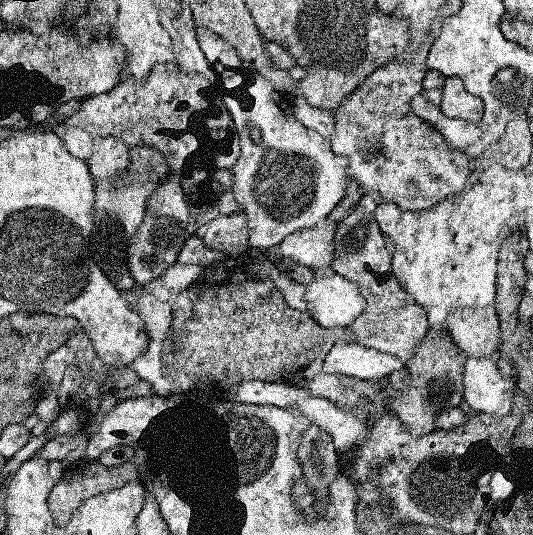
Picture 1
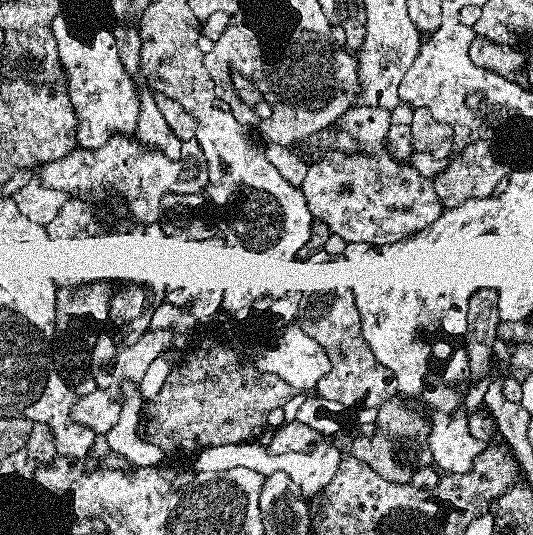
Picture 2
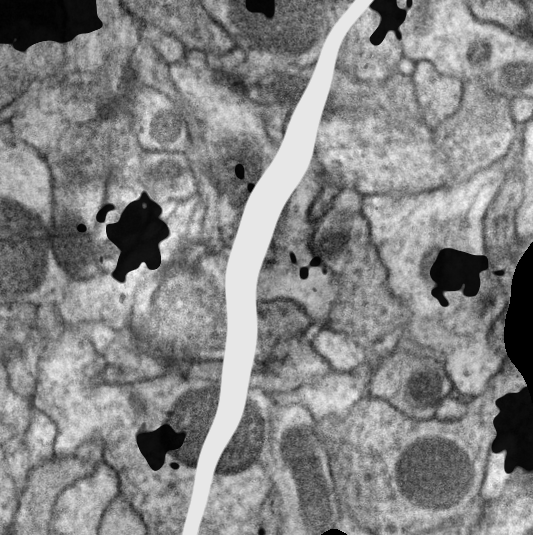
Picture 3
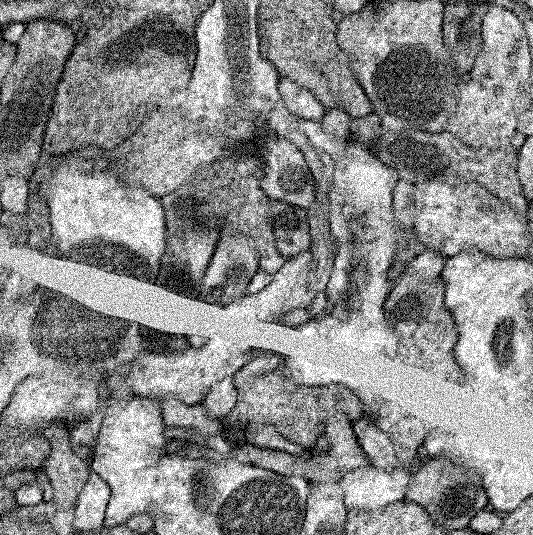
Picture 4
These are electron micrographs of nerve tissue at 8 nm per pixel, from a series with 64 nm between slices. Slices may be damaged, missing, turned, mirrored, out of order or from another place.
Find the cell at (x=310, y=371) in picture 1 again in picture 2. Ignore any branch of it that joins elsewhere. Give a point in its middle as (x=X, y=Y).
(x=291, y=409)

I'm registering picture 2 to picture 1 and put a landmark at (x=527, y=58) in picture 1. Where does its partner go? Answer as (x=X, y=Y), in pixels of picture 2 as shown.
(x=496, y=84)

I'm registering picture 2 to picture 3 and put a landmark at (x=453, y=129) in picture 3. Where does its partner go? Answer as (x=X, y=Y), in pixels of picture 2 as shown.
(x=443, y=172)

